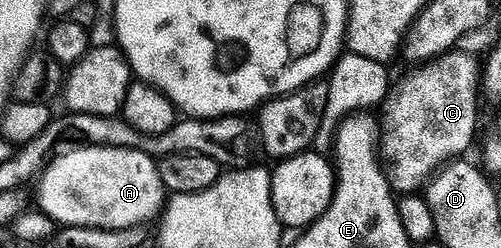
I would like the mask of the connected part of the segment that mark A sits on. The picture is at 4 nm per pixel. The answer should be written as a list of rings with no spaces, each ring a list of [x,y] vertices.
[[[78,145],[63,150],[47,162],[37,183],[37,206],[63,228],[139,227],[149,224],[149,219],[163,210],[168,199],[164,181],[160,181],[155,156],[147,155],[145,151],[135,151],[133,147]]]

